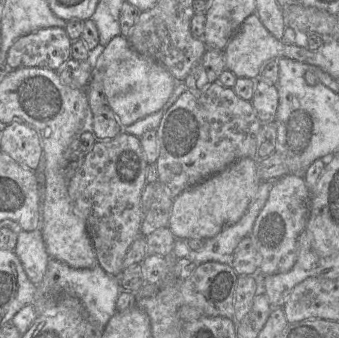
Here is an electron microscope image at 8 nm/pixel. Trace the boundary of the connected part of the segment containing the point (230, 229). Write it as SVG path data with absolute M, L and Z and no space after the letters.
M262 181L241 219L223 229L215 237L205 240L201 250L193 251L185 240L176 239L172 257L174 259L187 258L197 265L214 261L231 266L233 252L244 237L250 236L254 222L267 201L271 186L272 181Z

